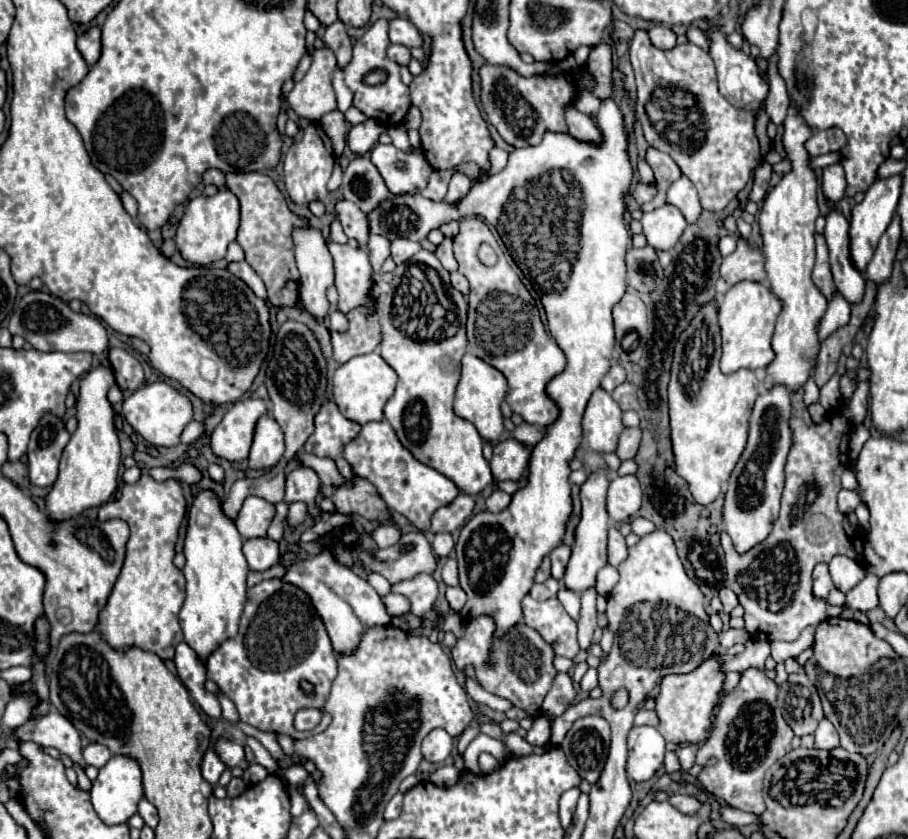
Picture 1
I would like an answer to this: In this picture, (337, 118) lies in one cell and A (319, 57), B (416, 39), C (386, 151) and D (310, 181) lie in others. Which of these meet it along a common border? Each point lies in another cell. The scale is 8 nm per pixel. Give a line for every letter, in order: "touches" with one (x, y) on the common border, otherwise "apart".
A: touches (326, 113)
B: apart
C: apart
D: touches (328, 139)

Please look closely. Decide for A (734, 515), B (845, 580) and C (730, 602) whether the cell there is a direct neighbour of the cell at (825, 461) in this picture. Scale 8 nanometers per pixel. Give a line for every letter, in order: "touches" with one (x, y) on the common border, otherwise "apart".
A: touches (779, 499)
B: touches (848, 557)
C: touches (733, 591)

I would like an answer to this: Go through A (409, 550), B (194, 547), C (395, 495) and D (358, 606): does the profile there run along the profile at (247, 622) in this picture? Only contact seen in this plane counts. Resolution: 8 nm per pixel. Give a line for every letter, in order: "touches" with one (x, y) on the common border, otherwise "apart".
A: apart
B: touches (237, 629)
C: apart
D: touches (316, 611)

